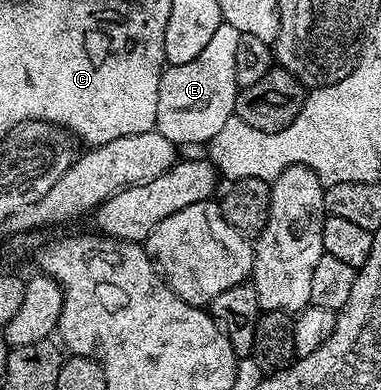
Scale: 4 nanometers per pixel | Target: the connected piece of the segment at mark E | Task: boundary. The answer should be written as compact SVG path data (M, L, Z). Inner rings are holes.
M222 22L208 45L192 61L163 70L156 101L155 131L175 145L206 145L220 133L224 121L235 118L234 102L240 90L236 81L236 49L241 36L232 25Z

